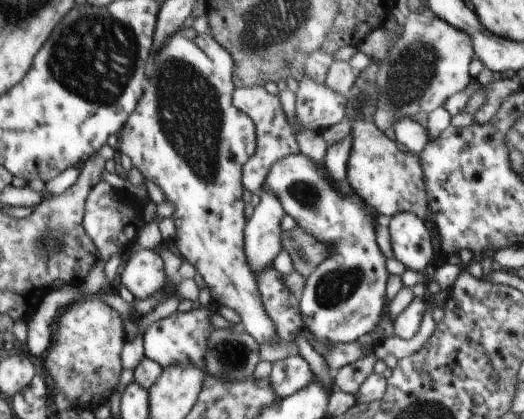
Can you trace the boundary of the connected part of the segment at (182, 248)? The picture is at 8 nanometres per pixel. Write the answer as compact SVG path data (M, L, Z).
M182 27L162 50L151 52L147 80L136 110L128 116L120 132L119 154L126 154L132 166L142 172L145 180L152 180L162 188L166 202L174 204L171 216L176 234L171 243L183 260L195 265L204 278L213 303L228 307L240 316L240 327L254 337L258 344L279 342L276 328L266 314L255 275L244 254L244 231L248 220L244 214L241 181L243 166L254 154L257 134L252 118L232 104L234 61L230 53L211 35L200 34L191 27Z

